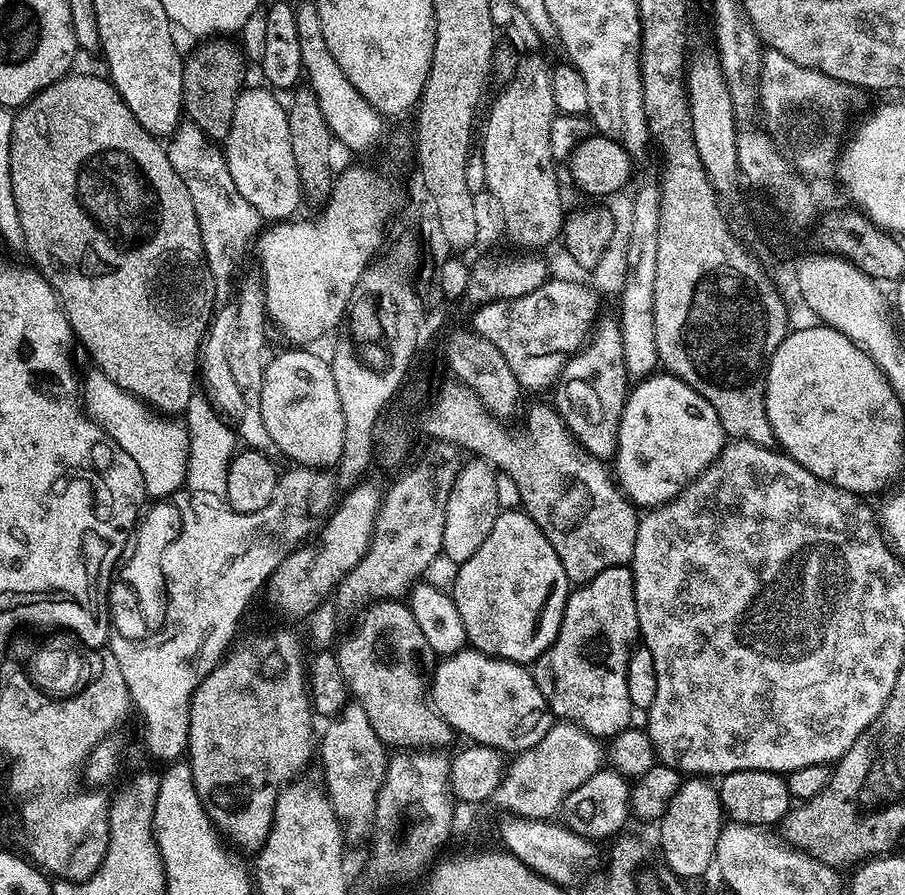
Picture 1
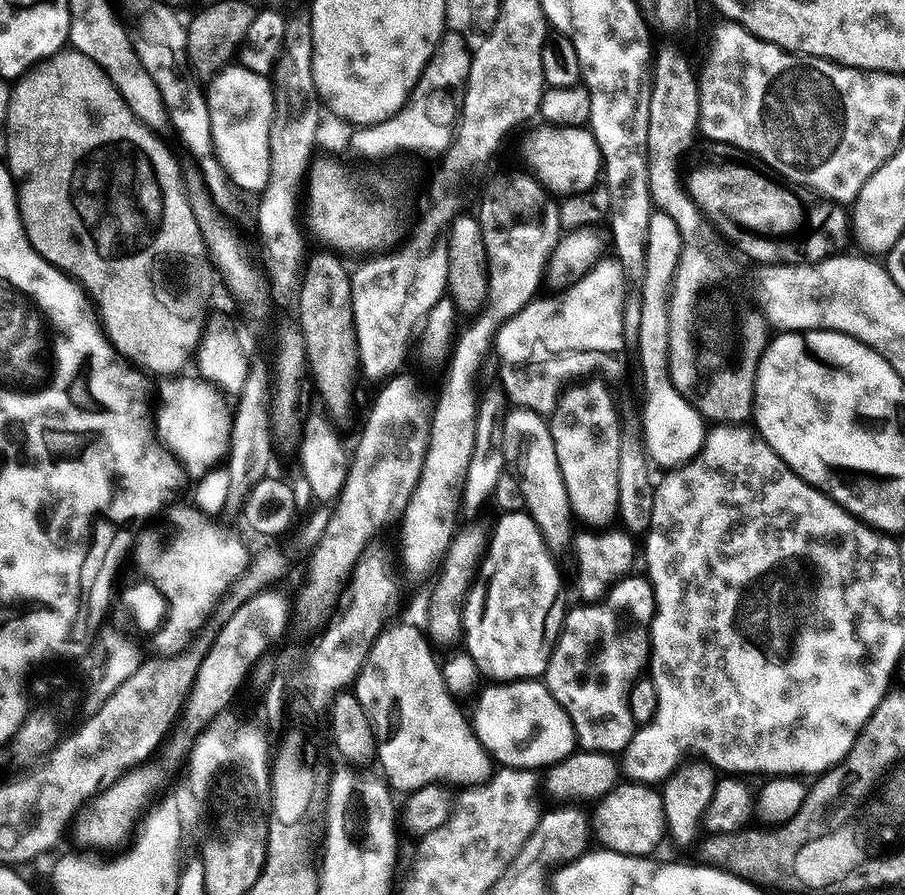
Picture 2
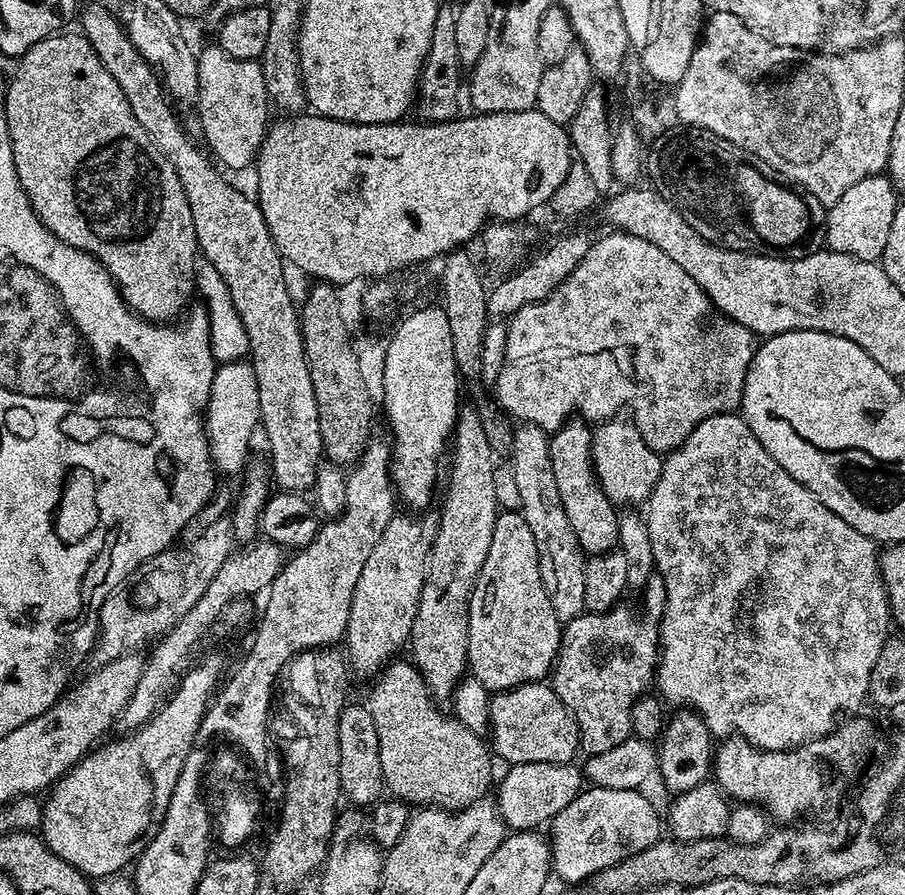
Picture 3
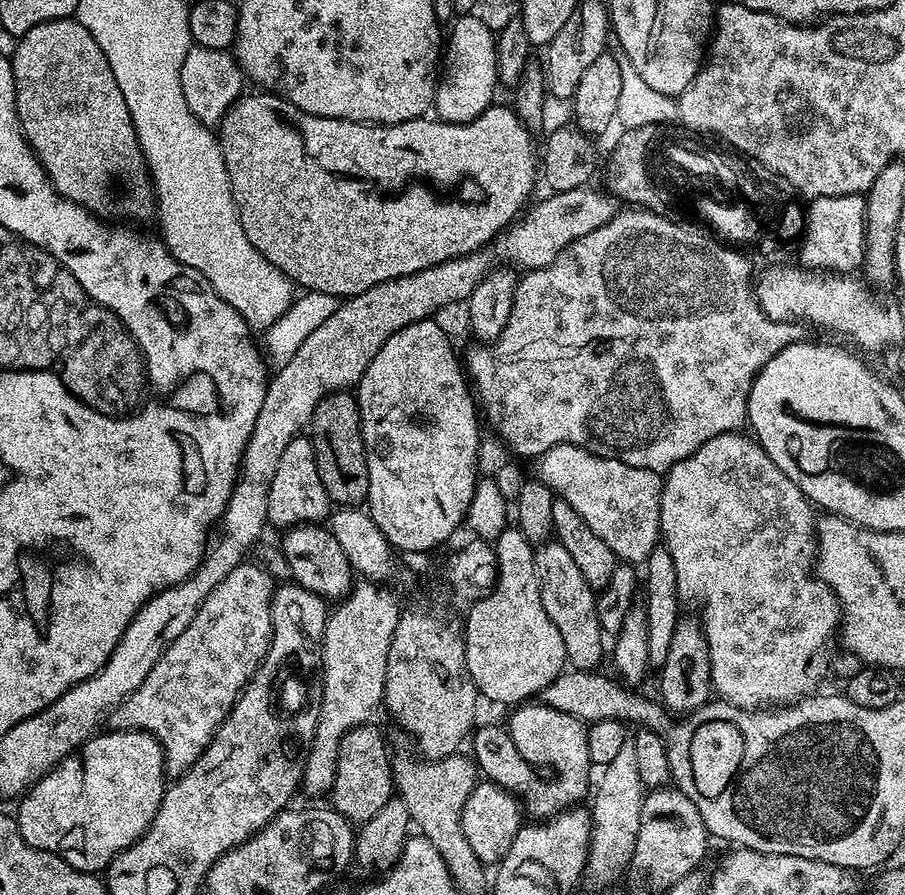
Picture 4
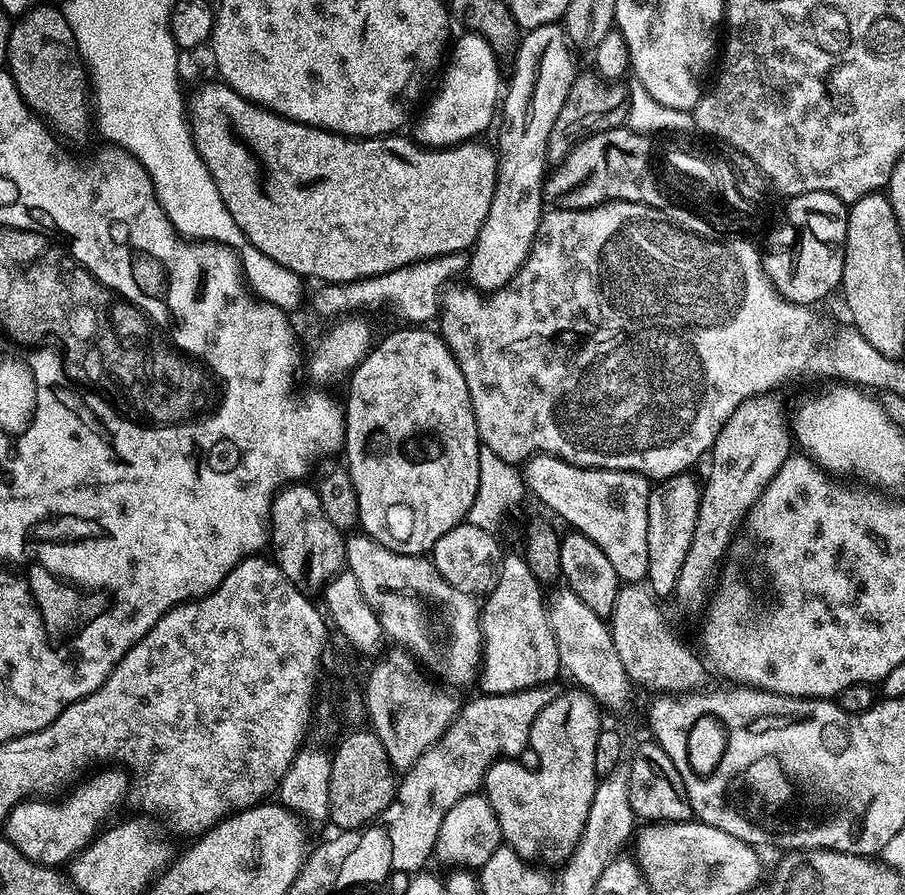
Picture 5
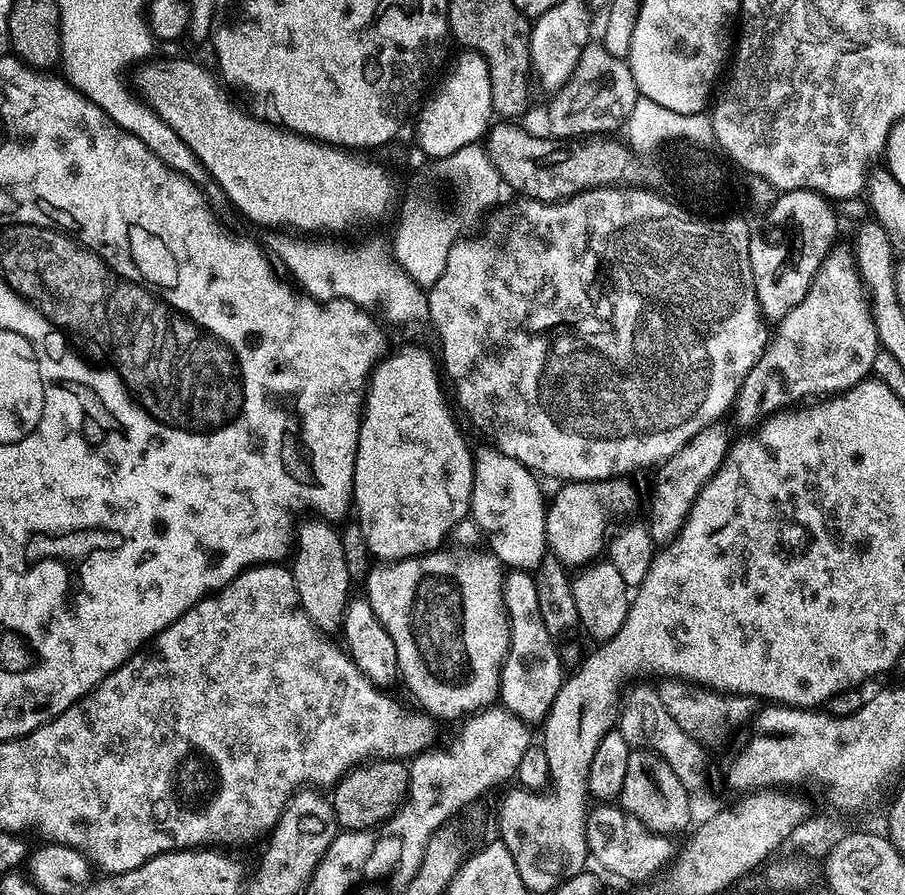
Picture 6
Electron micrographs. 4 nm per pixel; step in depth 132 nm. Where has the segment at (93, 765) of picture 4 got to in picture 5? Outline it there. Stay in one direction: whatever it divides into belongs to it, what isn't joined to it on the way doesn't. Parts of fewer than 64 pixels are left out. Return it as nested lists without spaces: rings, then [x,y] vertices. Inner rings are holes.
[[[123,767],[101,768],[104,769],[94,773],[89,780],[82,781],[65,800],[60,800],[57,804],[47,804],[44,801],[47,799],[44,798],[32,798],[18,804],[14,819],[7,825],[8,841],[16,845],[16,849],[26,858],[49,866],[67,865],[77,853],[84,851],[96,839],[101,829],[113,819],[112,811],[123,802],[124,795],[128,792],[129,773]]]

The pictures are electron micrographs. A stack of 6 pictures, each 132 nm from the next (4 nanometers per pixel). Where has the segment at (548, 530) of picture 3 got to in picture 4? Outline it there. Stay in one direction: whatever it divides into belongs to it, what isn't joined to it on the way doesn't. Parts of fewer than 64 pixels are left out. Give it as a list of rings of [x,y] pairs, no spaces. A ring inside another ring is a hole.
[[[553,538],[535,549],[536,577],[538,590],[542,594],[542,606],[546,614],[550,614],[550,622],[558,626],[558,634],[562,634],[562,642],[566,646],[566,660],[576,670],[596,670],[601,666],[600,659],[605,658],[605,629],[601,628],[596,613],[597,593],[582,578],[582,570],[578,570],[574,558],[570,558],[566,546]]]

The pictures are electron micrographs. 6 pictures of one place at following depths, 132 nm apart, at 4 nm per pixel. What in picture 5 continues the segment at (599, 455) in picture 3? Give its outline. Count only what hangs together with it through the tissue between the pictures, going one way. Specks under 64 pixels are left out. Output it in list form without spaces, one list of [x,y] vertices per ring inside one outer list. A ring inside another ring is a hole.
[[[537,453],[525,461],[522,468],[525,489],[532,493],[554,513],[568,522],[575,531],[588,538],[606,555],[623,583],[641,583],[648,575],[646,521],[649,494],[652,486],[649,479],[632,471],[610,471],[606,468],[584,468],[567,463],[554,455]]]

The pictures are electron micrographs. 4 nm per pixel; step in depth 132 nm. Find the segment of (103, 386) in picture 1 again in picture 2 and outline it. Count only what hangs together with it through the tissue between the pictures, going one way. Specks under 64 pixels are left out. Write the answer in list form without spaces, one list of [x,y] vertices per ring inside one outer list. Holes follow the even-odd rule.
[[[195,375],[168,378],[160,388],[160,409],[154,412],[154,432],[159,443],[178,461],[187,475],[202,479],[221,463],[229,449],[226,420],[219,416],[218,404],[211,400],[211,385]]]

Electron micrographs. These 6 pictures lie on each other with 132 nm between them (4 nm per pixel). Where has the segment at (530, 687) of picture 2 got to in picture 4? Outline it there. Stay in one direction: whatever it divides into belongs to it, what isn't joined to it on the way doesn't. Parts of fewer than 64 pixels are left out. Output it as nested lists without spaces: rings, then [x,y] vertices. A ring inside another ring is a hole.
[[[524,702],[513,707],[511,712],[512,717],[506,721],[506,727],[518,754],[522,754],[522,758],[526,758],[526,762],[533,766],[549,764],[555,775],[560,776],[560,784],[564,784],[564,792],[568,792],[568,800],[571,804],[575,805],[583,801],[580,799],[584,795],[587,797],[590,792],[588,728],[585,721],[557,708],[551,708],[543,702]]]

